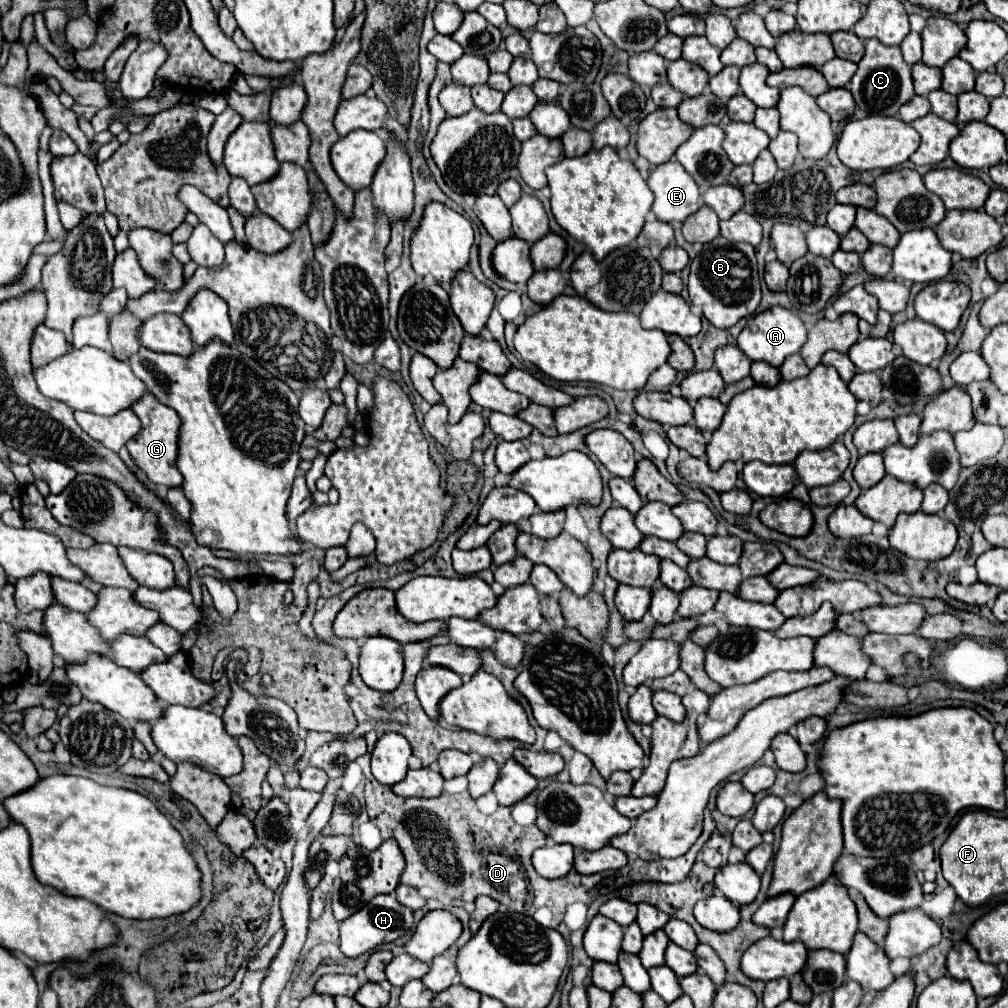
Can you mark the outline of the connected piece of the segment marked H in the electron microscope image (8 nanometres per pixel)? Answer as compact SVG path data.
M381 894L381 896L375 896L359 912L355 912L355 916L349 916L347 920L343 920L343 924L341 924L341 950L345 956L357 958L365 952L375 950L377 946L381 946L385 942L395 942L397 938L411 932L413 926L415 926L413 910L403 906L401 902L397 902L393 896Z

